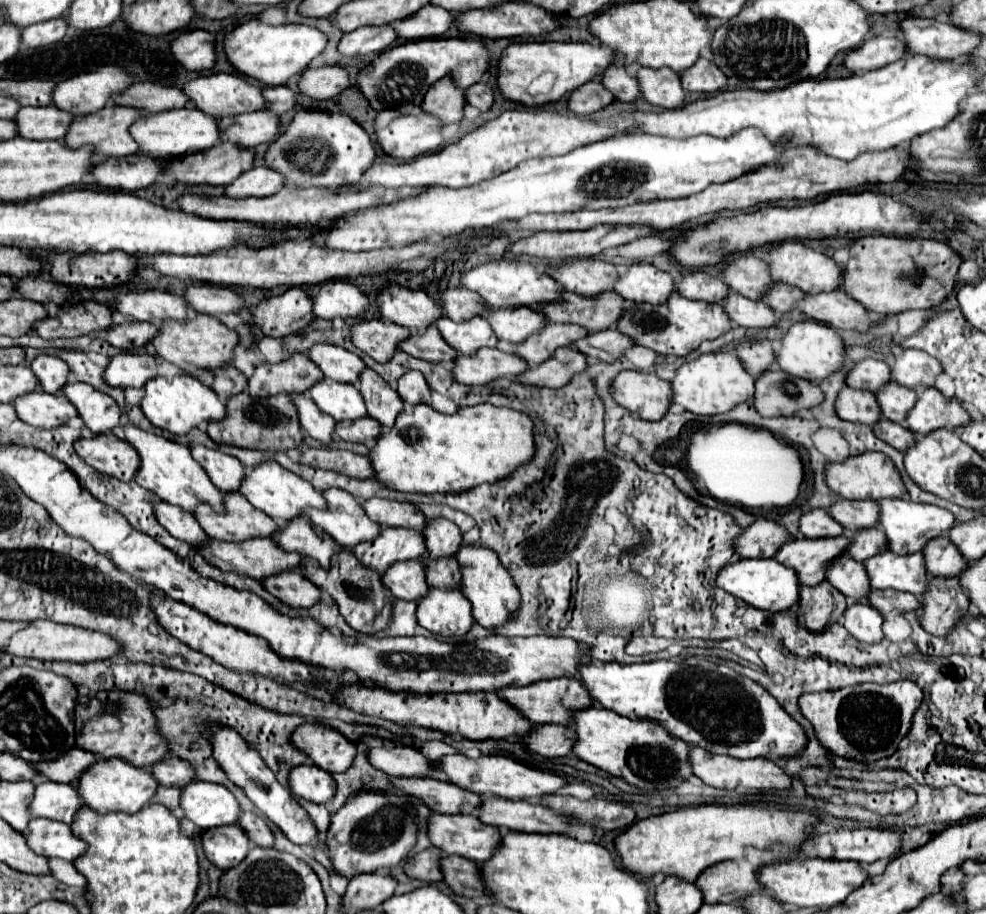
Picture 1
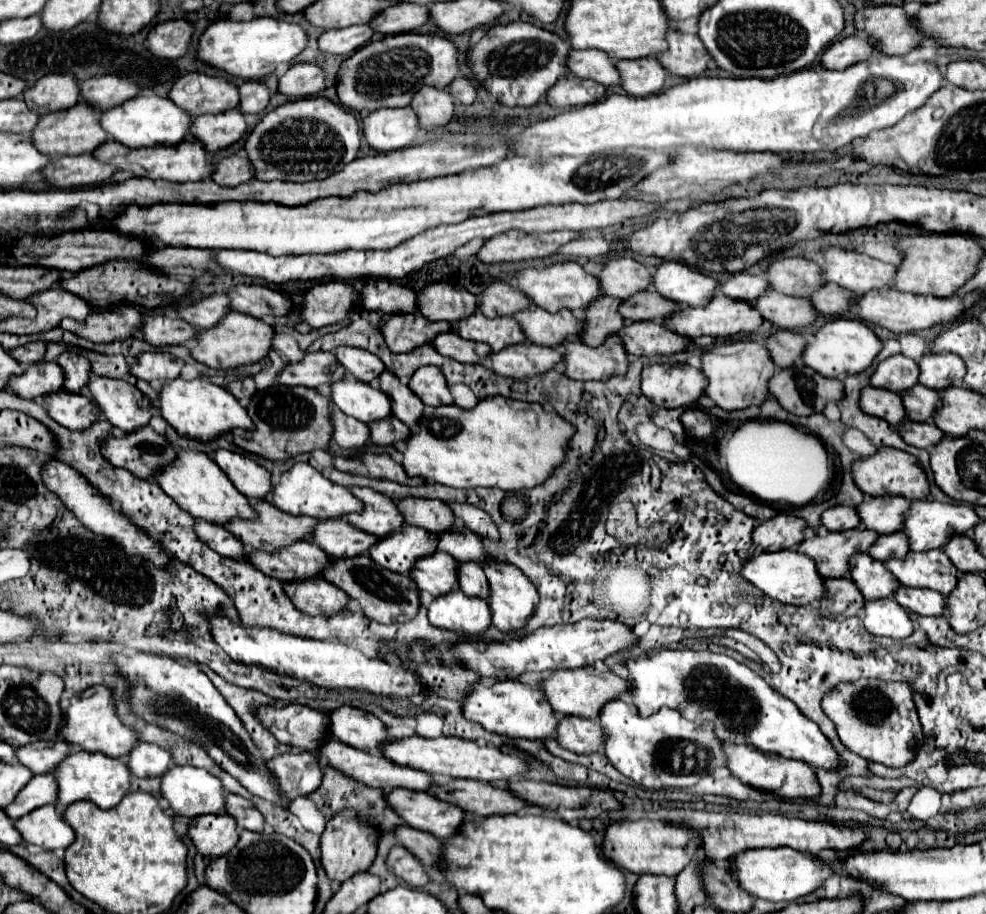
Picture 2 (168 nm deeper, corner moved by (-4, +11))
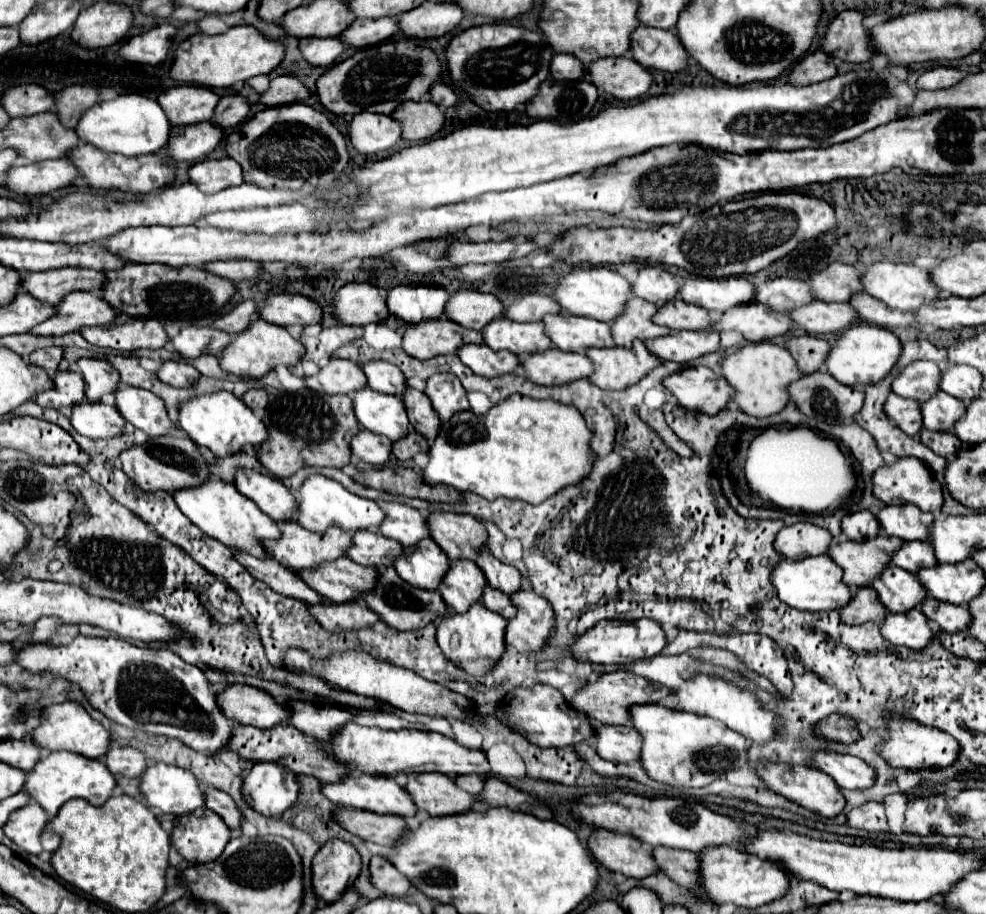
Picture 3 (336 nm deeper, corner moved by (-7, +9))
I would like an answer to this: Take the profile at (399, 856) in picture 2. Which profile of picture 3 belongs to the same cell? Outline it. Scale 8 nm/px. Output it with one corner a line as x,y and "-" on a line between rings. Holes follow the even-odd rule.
372,856
370,874
372,884
386,896
404,896
412,888
412,882
404,874
400,874
388,858

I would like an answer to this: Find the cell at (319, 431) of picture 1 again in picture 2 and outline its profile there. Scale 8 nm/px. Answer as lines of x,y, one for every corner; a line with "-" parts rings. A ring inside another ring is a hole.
333,408
333,440
345,450
361,450
369,442
369,426

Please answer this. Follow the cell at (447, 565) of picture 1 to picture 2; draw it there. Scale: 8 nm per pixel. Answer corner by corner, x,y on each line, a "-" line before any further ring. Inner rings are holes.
475,562
463,564
459,572
459,588
469,596
477,596
485,600
485,596
489,596
489,584
485,580
483,568

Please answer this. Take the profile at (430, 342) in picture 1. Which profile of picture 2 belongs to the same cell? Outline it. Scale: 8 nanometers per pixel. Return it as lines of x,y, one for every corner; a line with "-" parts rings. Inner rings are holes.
455,332
439,334
433,340
433,346
443,356
455,358
457,362
463,362
463,364
465,362
467,364
485,364
485,360
491,356
491,348
487,344
473,342
473,340
465,340
461,336
457,336

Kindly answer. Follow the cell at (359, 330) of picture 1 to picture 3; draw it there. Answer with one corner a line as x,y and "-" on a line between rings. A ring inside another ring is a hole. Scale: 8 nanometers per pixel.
448,318
426,320
406,326
402,350
418,360
428,360
438,354
456,352
460,344
482,344
480,332
468,330

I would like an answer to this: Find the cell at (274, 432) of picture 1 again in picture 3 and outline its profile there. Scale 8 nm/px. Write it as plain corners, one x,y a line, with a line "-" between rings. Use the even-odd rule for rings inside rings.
298,390
298,392
280,392
270,400
266,406
264,418
262,418
266,430
268,430
268,440
256,448
260,464
270,470
276,478
286,478
292,476
298,468
302,466
334,466
342,468
350,462
350,446
348,442
352,440
352,434
360,430
356,418
352,418
352,402
350,396
346,394
320,394
320,392
310,392
310,390

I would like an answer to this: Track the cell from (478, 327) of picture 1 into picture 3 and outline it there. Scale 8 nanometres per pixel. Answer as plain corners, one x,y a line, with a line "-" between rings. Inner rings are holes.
496,318
482,328
482,336
484,344
492,350
510,350
518,356
530,354
532,350
548,350
552,346
540,322
508,322

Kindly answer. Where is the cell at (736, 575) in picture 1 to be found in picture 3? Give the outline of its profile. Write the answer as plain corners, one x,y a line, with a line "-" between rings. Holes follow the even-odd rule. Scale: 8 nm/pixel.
826,554
804,558
804,560
786,560
782,558
770,574
770,582
776,588
780,600
792,608
820,612
820,610
840,610
852,598
850,588
842,582
842,570

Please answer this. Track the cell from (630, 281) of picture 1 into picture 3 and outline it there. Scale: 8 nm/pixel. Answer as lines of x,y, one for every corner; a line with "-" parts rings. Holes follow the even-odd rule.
734,276
732,278
684,278
680,284
678,296
688,304
704,306
704,310
708,310
708,312
722,314
724,310
728,310
728,306
752,302
752,290
754,290
754,286
748,280
734,278

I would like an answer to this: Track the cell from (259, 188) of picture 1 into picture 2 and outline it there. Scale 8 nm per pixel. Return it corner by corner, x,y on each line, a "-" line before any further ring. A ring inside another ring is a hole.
241,154
221,158
221,164
217,164
217,172
213,174
213,180
219,186
239,186
251,178
253,178
253,166

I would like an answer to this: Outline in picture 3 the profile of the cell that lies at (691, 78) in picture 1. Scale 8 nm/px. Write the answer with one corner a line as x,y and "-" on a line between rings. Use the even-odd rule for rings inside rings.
640,26
632,34
632,58
644,68
662,72
682,72
688,66
690,54
680,42
676,30

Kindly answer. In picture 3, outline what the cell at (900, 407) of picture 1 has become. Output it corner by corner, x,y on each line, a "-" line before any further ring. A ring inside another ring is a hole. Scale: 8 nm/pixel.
936,392
930,400
920,404
922,420
928,430
940,430
940,432
952,432
952,422
964,414
964,402
946,394

